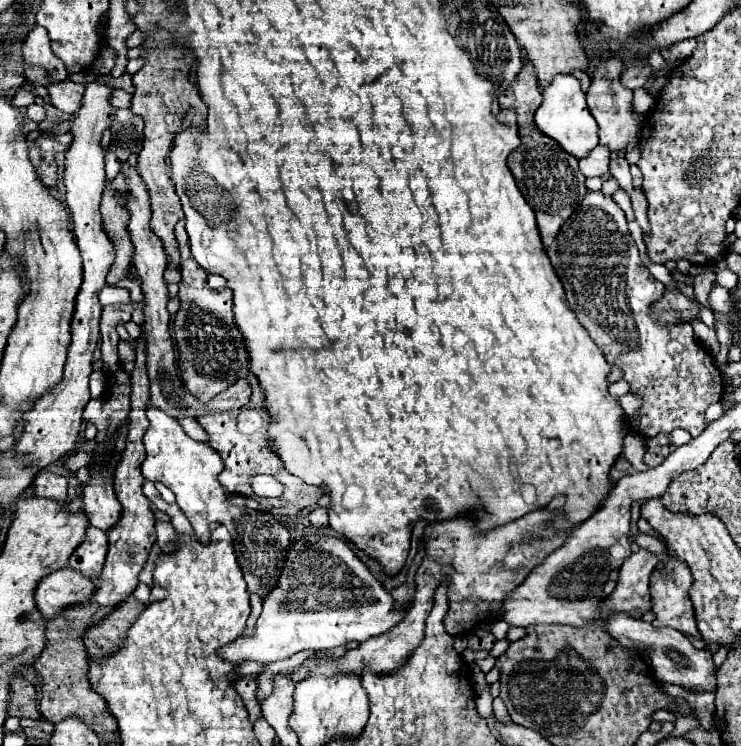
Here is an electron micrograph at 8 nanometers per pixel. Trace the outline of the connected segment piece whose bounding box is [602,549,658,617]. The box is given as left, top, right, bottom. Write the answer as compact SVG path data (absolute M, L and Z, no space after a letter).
M638 549L620 567L620 577L614 593L602 603L604 611L626 611L632 617L642 617L650 611L648 577L658 565L656 553Z

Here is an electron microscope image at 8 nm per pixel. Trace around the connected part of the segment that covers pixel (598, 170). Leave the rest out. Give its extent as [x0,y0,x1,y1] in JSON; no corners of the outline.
[580,145,610,177]

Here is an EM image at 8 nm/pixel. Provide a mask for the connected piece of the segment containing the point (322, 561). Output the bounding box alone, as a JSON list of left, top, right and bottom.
[218,535,406,665]

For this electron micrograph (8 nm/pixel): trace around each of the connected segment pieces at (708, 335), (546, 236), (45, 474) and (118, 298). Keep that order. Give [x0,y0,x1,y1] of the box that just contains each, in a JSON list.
[[690,321,720,356],[536,213,564,247],[34,469,68,503],[99,286,131,306]]

